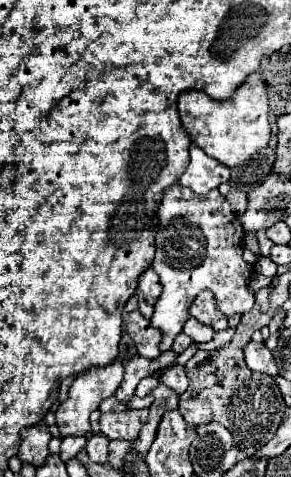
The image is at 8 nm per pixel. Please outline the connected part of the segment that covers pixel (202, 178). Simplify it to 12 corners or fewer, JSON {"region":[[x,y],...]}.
{"region":[[190,147],[180,183],[206,195],[230,179],[230,169]]}

